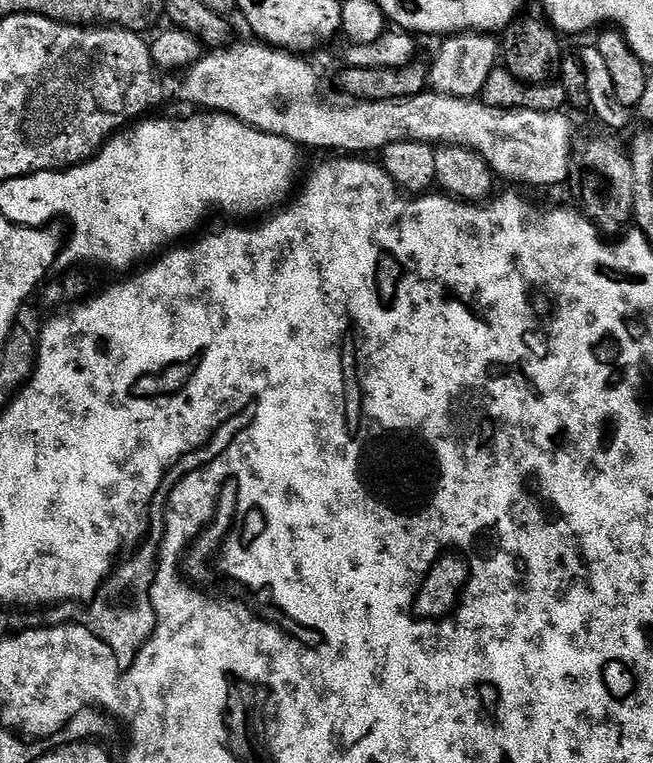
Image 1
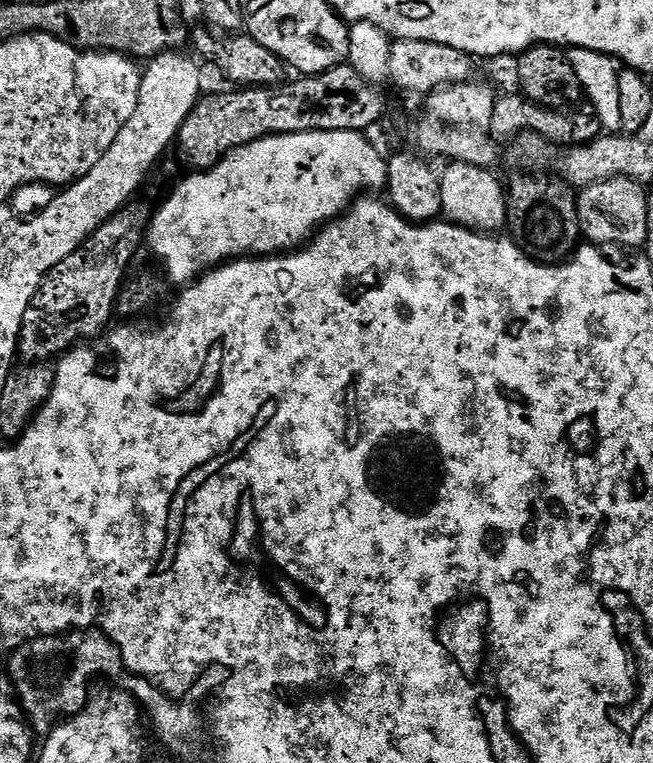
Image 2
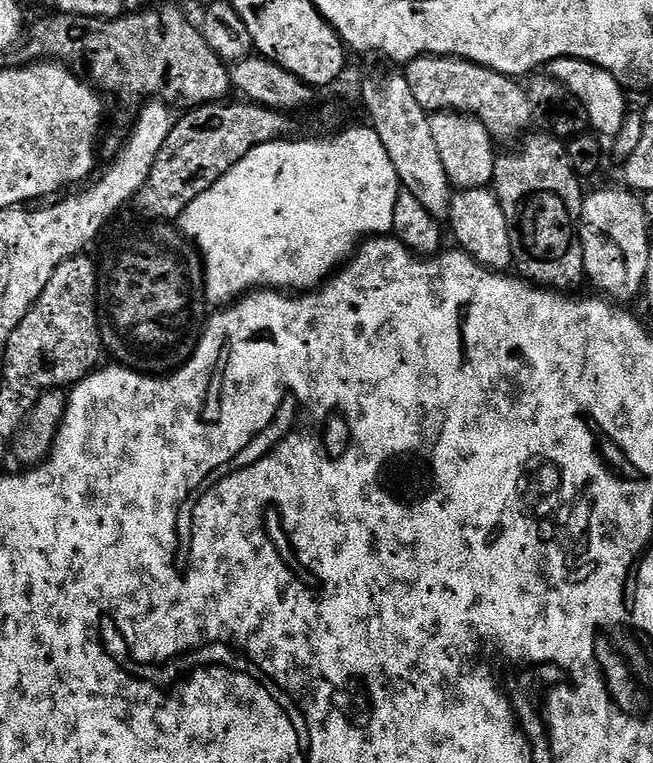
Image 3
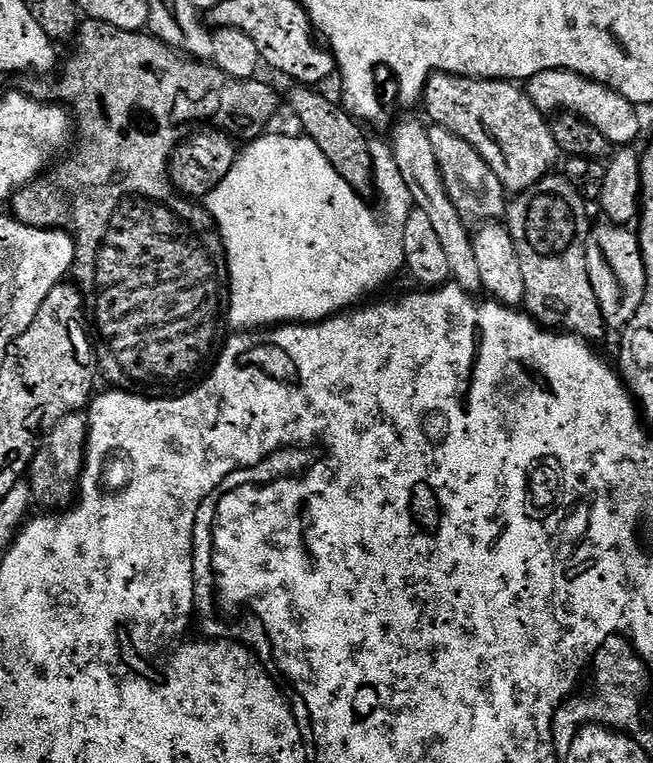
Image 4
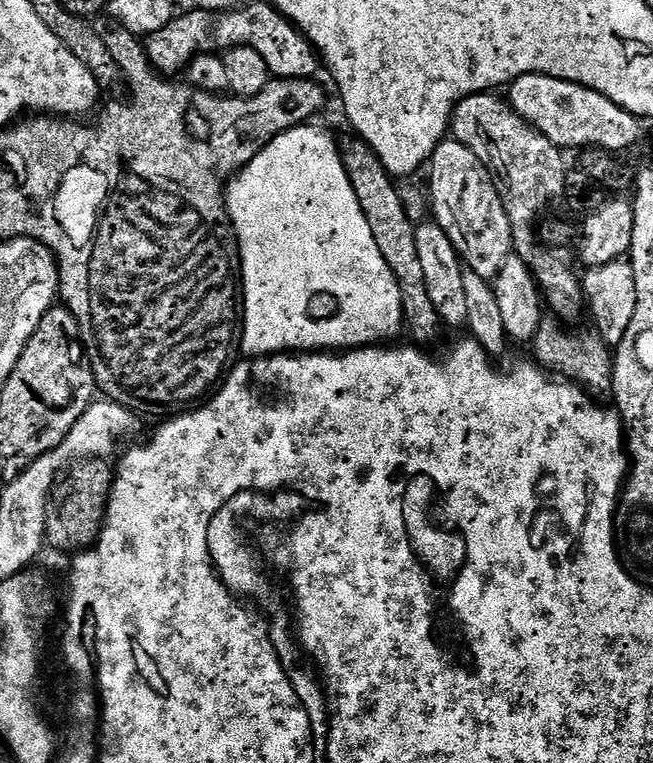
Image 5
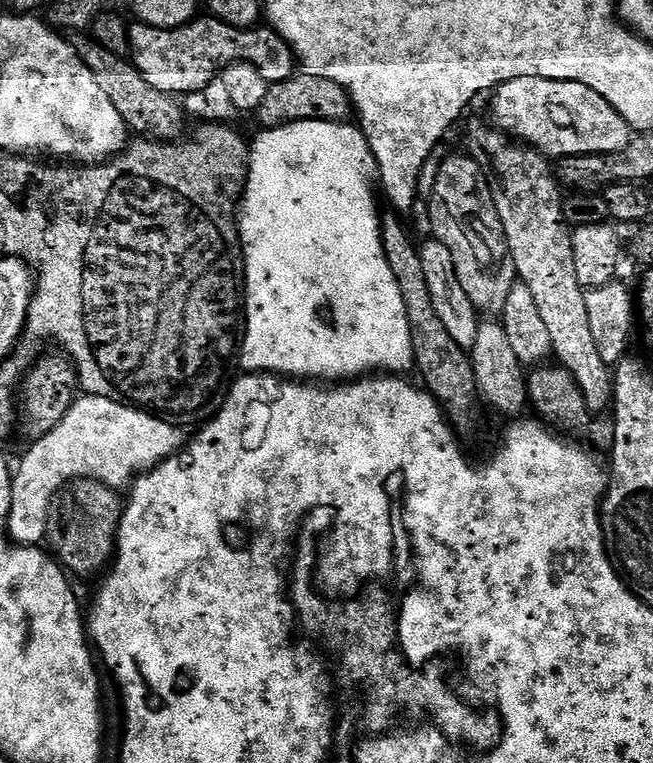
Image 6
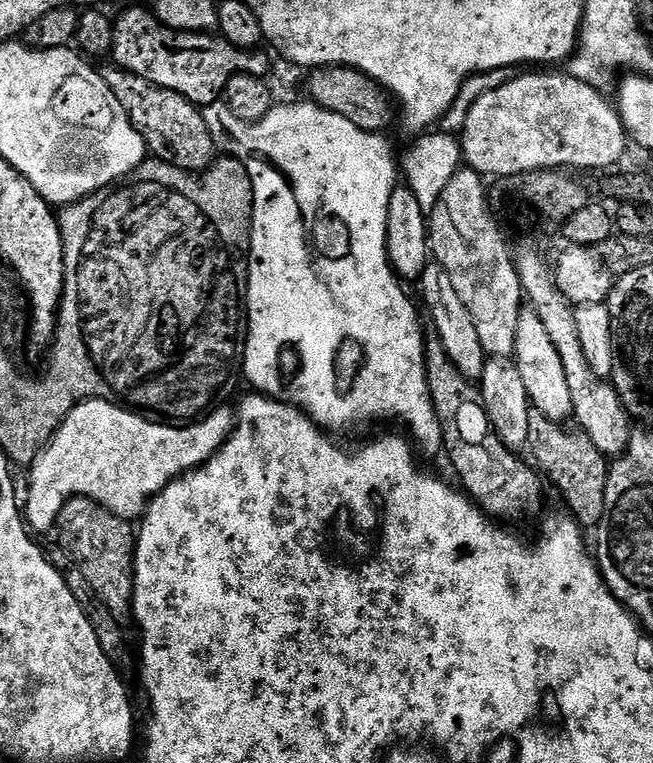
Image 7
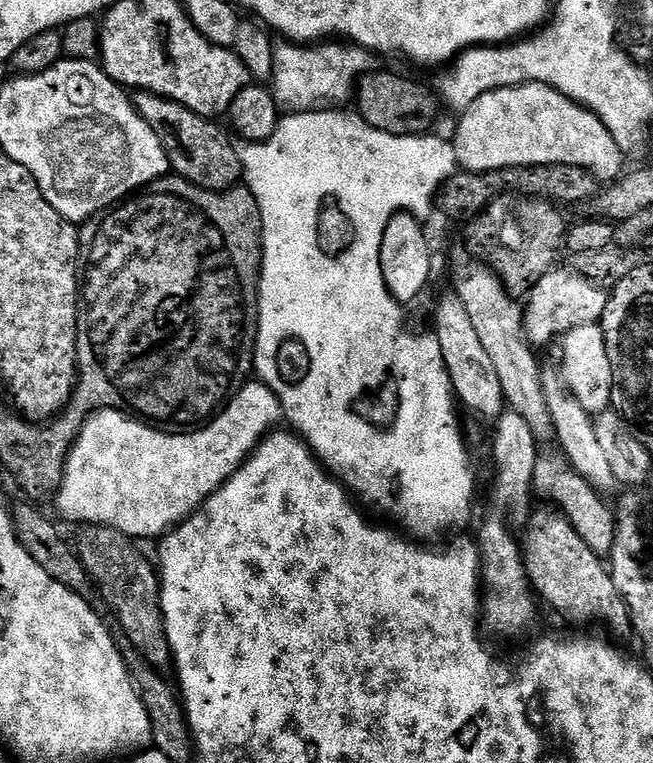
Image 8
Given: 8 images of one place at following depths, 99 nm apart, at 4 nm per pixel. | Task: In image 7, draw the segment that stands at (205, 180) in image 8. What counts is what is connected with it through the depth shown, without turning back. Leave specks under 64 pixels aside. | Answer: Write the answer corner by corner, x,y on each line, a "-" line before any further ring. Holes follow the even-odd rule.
119,66
111,67
102,72
106,86
114,90
114,98
122,102
122,110
126,110
130,122
136,127
138,134
142,134
149,153
155,159
165,160
170,166
178,166
197,174
203,174
207,168
212,167
217,159
218,149
214,138
210,138
210,130
206,130
204,113
197,105
174,90
151,84
146,78
125,72

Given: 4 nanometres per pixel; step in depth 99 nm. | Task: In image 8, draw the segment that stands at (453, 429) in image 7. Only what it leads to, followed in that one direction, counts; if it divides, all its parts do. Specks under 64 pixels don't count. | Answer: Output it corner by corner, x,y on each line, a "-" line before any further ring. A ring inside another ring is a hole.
552,506
540,507
544,508
538,509
536,513
533,511
527,517
528,529
525,530
524,536
522,532
524,565
528,568
528,579
535,595
543,603
545,600
554,611
561,612
568,620
601,620
617,636
617,641
630,638
632,640
634,631
631,614
624,597
615,588
605,561
597,556
594,550
590,550
590,546
586,546
582,538
578,538
578,530
574,530
574,526
559,510

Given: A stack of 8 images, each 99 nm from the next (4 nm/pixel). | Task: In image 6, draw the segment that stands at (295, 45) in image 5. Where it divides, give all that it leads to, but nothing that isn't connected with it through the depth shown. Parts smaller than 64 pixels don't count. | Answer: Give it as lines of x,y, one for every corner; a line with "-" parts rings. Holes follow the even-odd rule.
211,14
201,15
199,18
195,18
187,24
187,27
176,28
176,29
155,29
154,26
146,25
144,23
133,23
128,29
128,39
126,41
127,47
132,47
132,53
130,53
130,59
133,64
136,65
136,68
142,75
146,78
146,82
150,82
150,86
154,86
158,90
167,92
169,94
200,94
203,93
205,86
211,82
211,80
219,77
223,73
224,69
228,67
229,64
236,64
239,60
249,60
251,59
252,53
254,52
262,56
266,61
262,59
259,63
260,69
264,71
265,78
268,79
269,85
277,84
283,80
289,80
291,76
297,71
298,61
296,58
295,52
292,51
292,48
288,43
284,41
284,37
276,31
275,28
271,26
257,26
255,28
236,28
233,24
228,24
224,20
217,20
215,16

